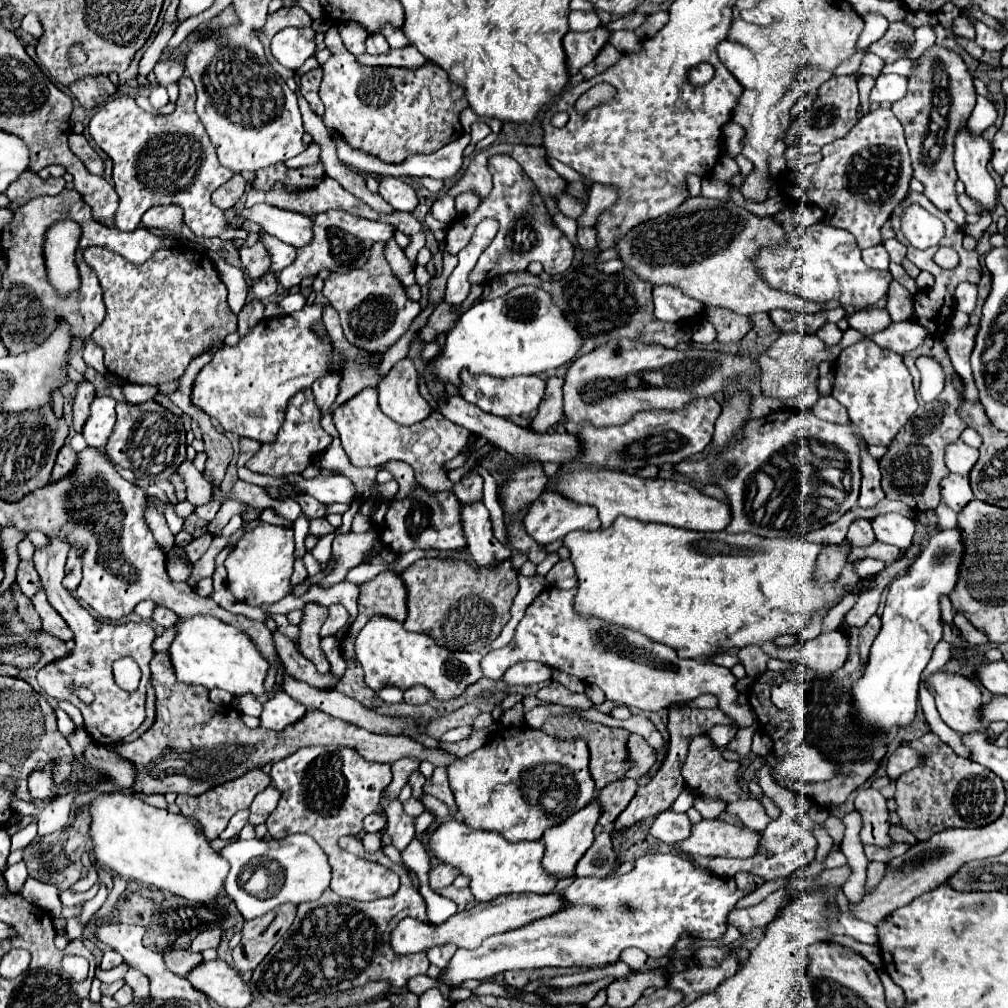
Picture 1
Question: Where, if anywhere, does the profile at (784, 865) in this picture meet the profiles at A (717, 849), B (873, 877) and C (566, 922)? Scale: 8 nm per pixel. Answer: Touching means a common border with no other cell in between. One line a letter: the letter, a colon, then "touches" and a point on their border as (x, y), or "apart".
A: touches (741, 858)
B: apart
C: touches (717, 875)

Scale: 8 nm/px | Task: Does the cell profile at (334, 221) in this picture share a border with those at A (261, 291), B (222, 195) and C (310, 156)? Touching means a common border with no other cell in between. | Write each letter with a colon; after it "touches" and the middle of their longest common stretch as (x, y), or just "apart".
A: touches (278, 280)
B: apart
C: apart

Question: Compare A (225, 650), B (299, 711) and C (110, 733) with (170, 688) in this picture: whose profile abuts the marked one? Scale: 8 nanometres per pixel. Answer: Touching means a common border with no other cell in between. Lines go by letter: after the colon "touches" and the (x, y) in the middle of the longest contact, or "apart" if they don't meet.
A: touches (178, 678)
B: touches (285, 727)
C: touches (150, 668)

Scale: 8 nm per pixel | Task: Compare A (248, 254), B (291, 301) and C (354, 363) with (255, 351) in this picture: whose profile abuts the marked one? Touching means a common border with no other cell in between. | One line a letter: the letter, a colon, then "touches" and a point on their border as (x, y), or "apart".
A: apart
B: touches (298, 310)
C: touches (338, 353)

